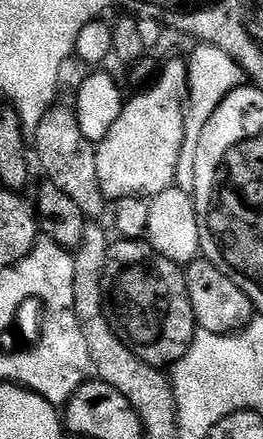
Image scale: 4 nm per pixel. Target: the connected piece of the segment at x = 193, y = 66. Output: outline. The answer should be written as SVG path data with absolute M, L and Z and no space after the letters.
M199 44L196 52L187 60L187 121L185 122L185 142L181 146L181 158L177 162L177 174L175 175L174 187L183 192L194 193L195 175L195 144L201 138L201 130L205 122L213 114L213 110L220 102L237 87L244 83L243 71L225 55L221 50L211 48L207 44Z

